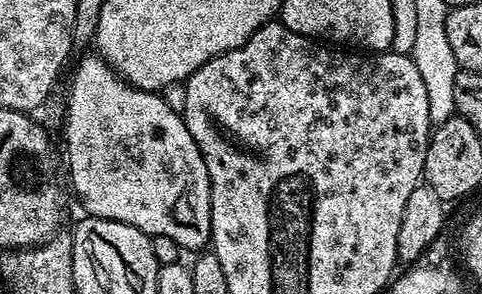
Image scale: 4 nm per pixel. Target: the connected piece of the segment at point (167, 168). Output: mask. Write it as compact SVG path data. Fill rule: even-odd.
M91 55L86 57L78 66L74 69L74 74L70 77L70 90L66 93L66 157L64 153L64 161L70 164L70 181L74 184L74 193L82 200L82 205L86 208L85 212L92 217L99 217L100 219L108 219L109 221L119 221L120 223L128 223L132 227L136 227L142 233L145 233L147 237L152 238L154 236L168 236L169 239L174 239L182 251L188 251L188 249L194 249L193 251L202 251L210 245L210 180L208 179L208 167L204 167L204 159L200 155L200 147L196 147L190 140L190 132L188 127L182 121L182 114L172 111L171 107L168 107L161 95L154 91L147 91L145 89L137 89L134 85L129 85L127 81L122 80L109 64L103 58L97 55Z

